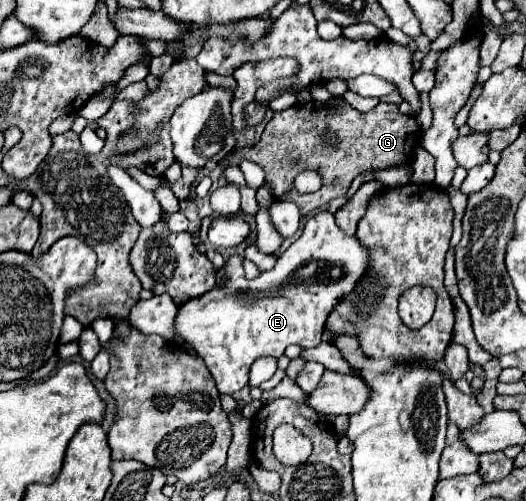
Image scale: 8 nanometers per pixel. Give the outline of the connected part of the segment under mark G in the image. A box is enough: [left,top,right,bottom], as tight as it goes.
[219,99,421,215]

